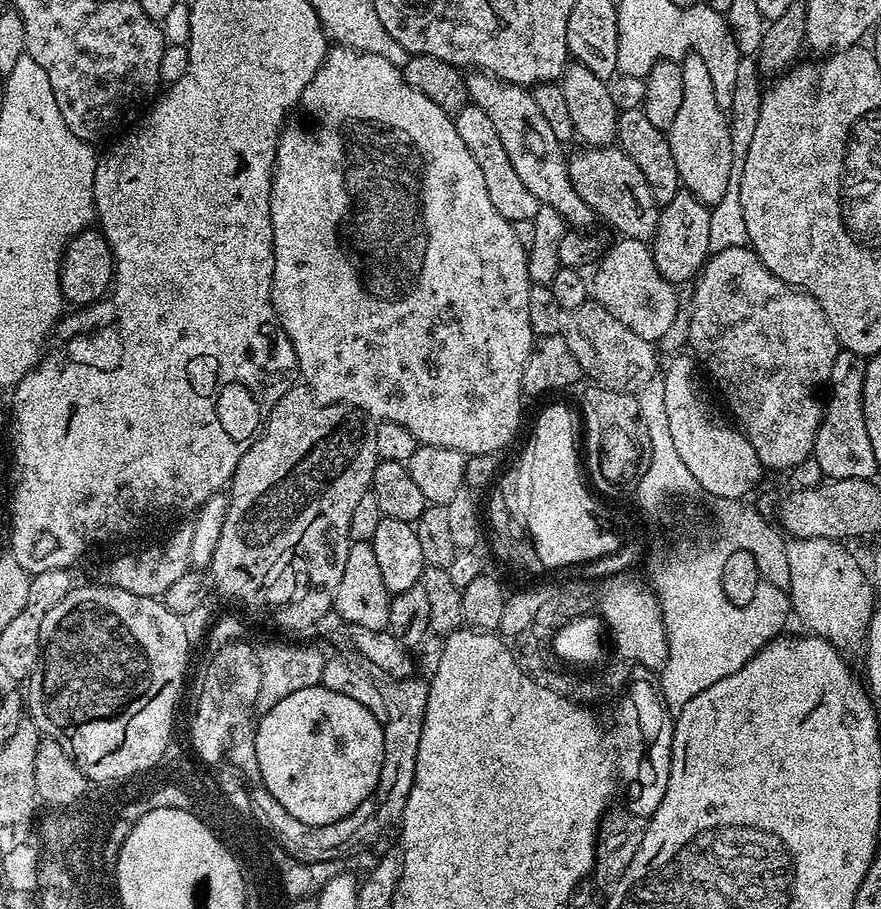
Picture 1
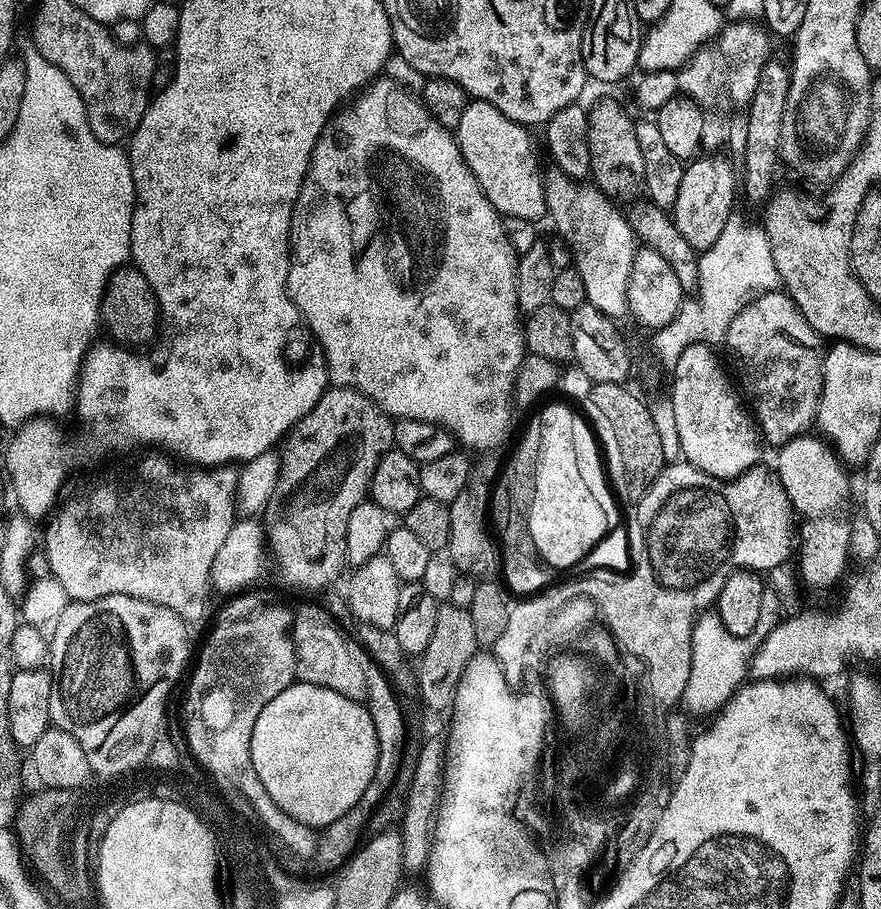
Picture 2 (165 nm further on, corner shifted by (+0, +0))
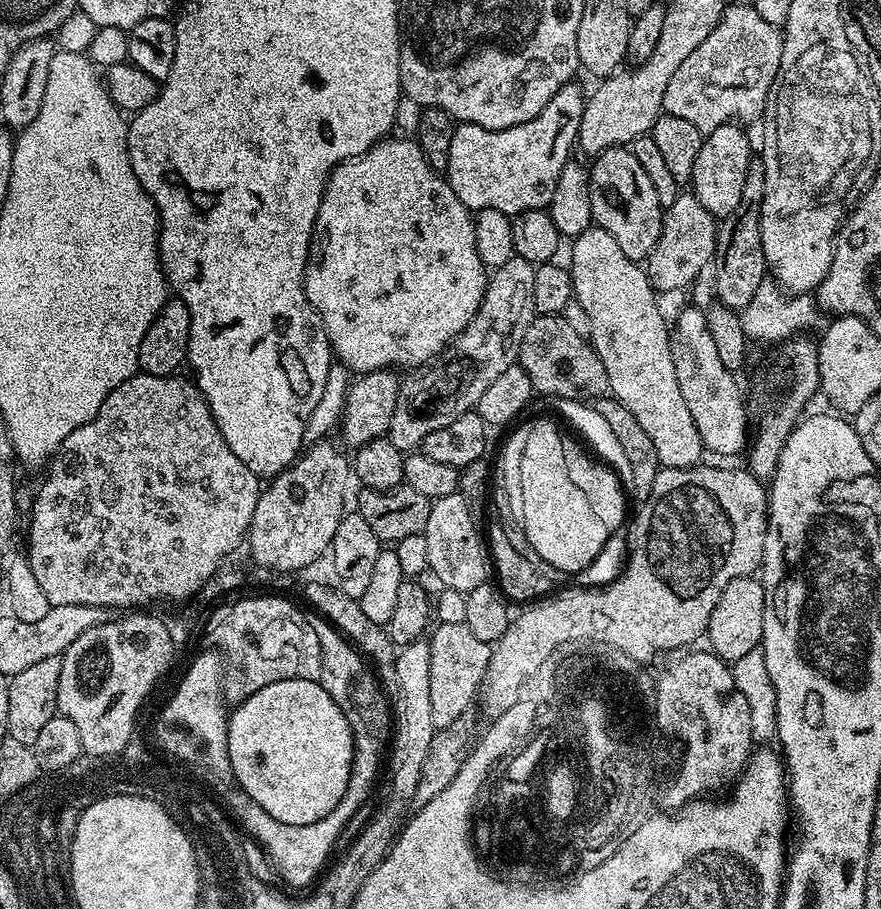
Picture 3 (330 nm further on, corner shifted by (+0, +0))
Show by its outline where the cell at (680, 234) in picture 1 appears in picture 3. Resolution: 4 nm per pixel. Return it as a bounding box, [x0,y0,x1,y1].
[690,122,754,218]

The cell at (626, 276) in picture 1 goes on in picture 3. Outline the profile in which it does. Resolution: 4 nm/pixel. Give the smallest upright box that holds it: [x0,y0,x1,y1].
[646,194,717,293]

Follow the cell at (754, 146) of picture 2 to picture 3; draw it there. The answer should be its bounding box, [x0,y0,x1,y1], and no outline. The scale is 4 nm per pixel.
[714,158,770,309]

